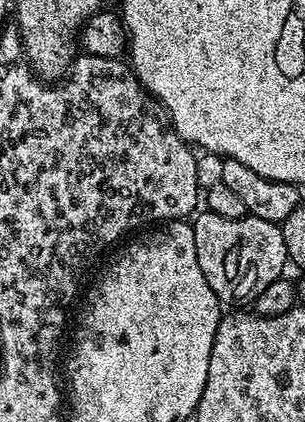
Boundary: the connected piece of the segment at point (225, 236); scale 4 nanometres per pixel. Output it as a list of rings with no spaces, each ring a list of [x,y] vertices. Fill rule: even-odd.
[[[202,212],[193,219],[192,225],[196,240],[196,260],[200,260],[200,272],[204,272],[204,280],[208,280],[208,288],[212,288],[212,292],[218,297],[219,303],[253,303],[254,298],[260,296],[260,292],[264,292],[264,288],[268,288],[268,284],[272,284],[287,273],[286,245],[279,223],[249,216],[240,220],[224,220],[224,216]]]

